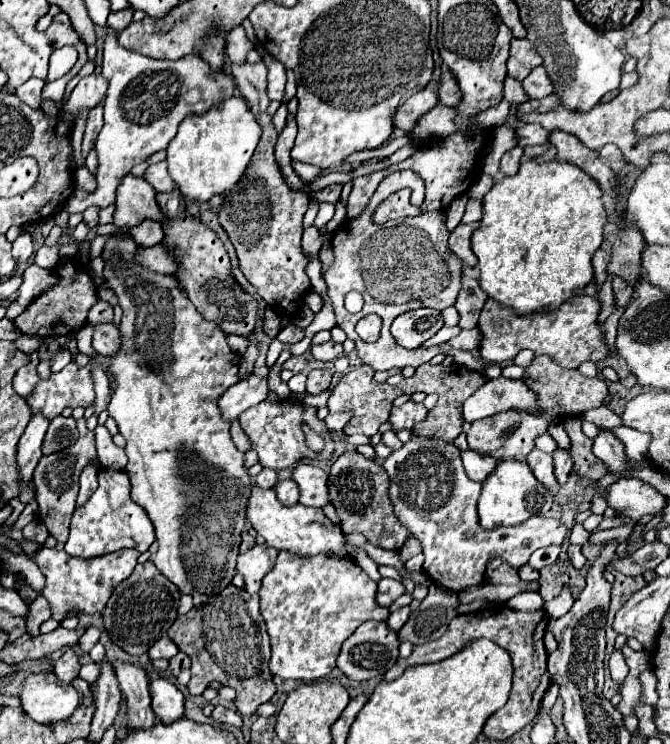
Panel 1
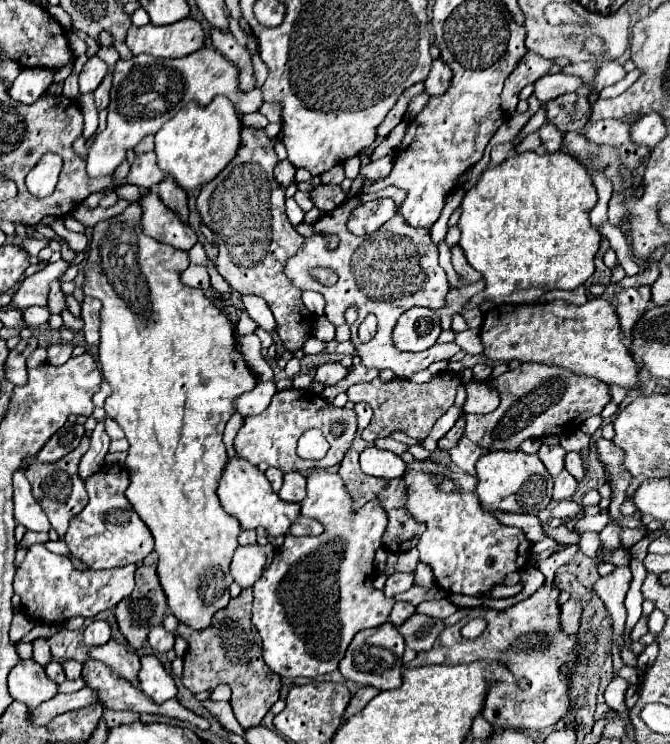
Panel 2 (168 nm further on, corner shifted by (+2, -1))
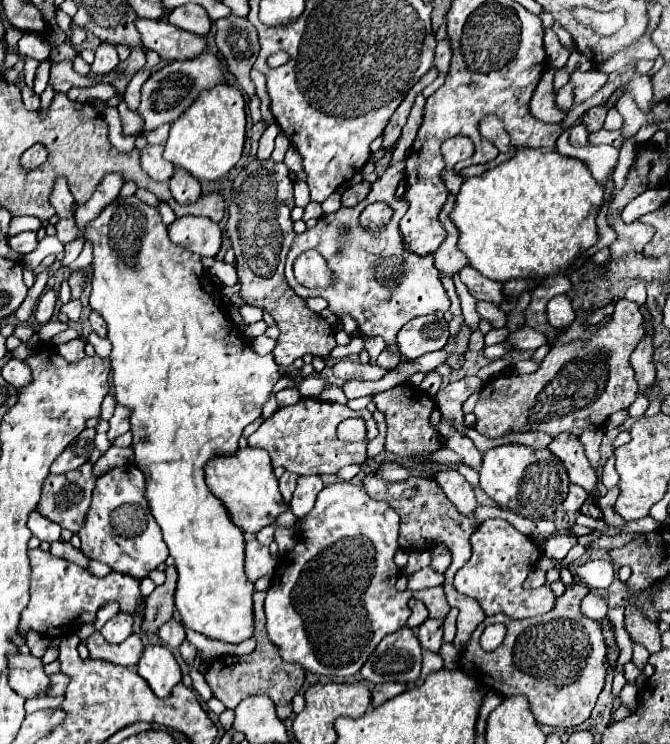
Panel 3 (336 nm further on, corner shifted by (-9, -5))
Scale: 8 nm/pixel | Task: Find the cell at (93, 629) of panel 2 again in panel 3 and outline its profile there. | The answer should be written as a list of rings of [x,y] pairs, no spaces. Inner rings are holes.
[[[118,612],[116,616],[112,616],[102,628],[100,634],[106,638],[106,642],[110,644],[120,644],[124,642],[124,638],[128,638],[132,634],[132,624],[134,618],[128,612]]]

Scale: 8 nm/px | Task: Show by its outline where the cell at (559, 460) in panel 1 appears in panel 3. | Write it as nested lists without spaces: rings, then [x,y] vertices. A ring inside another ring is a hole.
[[[570,484],[570,494],[566,496],[566,500],[564,500],[562,506],[564,506],[564,510],[566,510],[568,514],[572,514],[572,512],[578,512],[578,510],[582,508],[584,500],[586,500],[584,488],[580,488],[580,486],[576,486],[576,484]]]

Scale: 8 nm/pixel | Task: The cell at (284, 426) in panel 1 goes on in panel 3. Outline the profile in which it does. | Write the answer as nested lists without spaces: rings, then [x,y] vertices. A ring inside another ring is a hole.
[[[302,398],[298,404],[284,406],[278,412],[274,412],[274,416],[264,420],[262,426],[252,436],[248,436],[248,446],[268,450],[274,468],[284,466],[288,472],[294,472],[298,476],[306,476],[306,474],[322,476],[322,474],[336,474],[340,468],[344,468],[348,464],[366,464],[368,462],[366,446],[376,436],[378,436],[378,428],[372,418],[372,412],[368,412],[368,408],[354,412],[342,404]],[[346,418],[362,418],[366,422],[364,442],[338,440],[336,428]]]

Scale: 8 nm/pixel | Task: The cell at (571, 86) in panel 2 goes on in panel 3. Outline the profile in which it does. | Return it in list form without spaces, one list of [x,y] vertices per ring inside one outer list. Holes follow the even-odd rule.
[[[598,68],[588,72],[572,72],[570,82],[574,84],[574,104],[582,104],[608,82],[608,74]]]

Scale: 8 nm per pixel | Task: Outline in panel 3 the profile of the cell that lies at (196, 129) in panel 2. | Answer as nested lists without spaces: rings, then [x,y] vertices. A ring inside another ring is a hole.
[[[218,84],[200,92],[192,106],[172,124],[164,148],[164,158],[188,170],[198,180],[216,180],[228,174],[242,156],[244,148],[244,98],[236,86]]]

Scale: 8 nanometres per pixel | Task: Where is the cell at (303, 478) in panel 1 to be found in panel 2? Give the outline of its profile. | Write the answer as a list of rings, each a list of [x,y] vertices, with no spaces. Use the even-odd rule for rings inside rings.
[[[313,470],[309,476],[307,476],[307,496],[305,500],[301,502],[301,514],[305,518],[315,518],[319,520],[323,526],[325,526],[325,534],[323,536],[317,536],[317,538],[297,538],[297,536],[285,536],[285,542],[275,550],[275,558],[271,562],[271,566],[263,572],[263,576],[253,584],[253,624],[255,628],[259,630],[261,634],[261,640],[263,640],[263,660],[265,664],[275,672],[279,674],[281,678],[297,678],[297,676],[303,676],[303,678],[315,678],[315,676],[323,676],[323,674],[329,674],[333,670],[337,670],[339,666],[339,660],[343,658],[349,642],[353,640],[353,636],[359,632],[359,630],[365,630],[365,628],[373,628],[373,626],[381,626],[383,622],[387,622],[389,618],[389,612],[395,604],[395,600],[391,598],[385,598],[383,592],[375,590],[371,580],[373,580],[373,556],[375,556],[375,550],[381,546],[381,536],[385,532],[385,526],[387,526],[387,514],[385,510],[381,508],[381,504],[377,500],[373,502],[367,502],[363,508],[359,510],[353,510],[351,508],[351,496],[345,492],[345,486],[343,486],[343,480],[339,478],[339,474],[331,474],[327,470]]]

